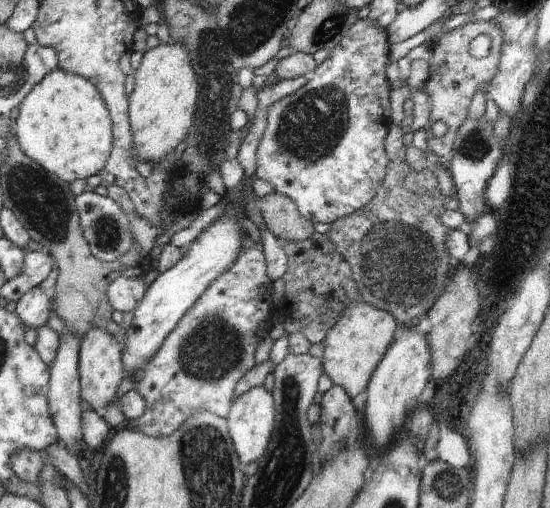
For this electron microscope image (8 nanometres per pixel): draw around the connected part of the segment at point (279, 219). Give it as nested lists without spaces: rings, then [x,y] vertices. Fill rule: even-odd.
[[[272,192],[258,201],[267,229],[277,238],[304,241],[315,232],[314,223],[302,217],[296,204],[284,194]]]

